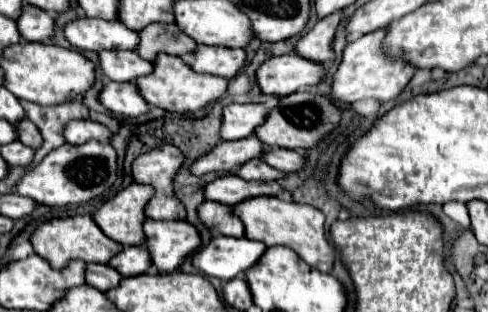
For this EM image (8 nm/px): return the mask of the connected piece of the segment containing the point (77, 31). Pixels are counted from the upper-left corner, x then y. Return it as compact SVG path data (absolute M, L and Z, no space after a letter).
M80 17L70 21L64 29L66 39L84 51L104 51L104 49L130 49L134 51L140 43L136 31L124 27L120 21L104 21Z

